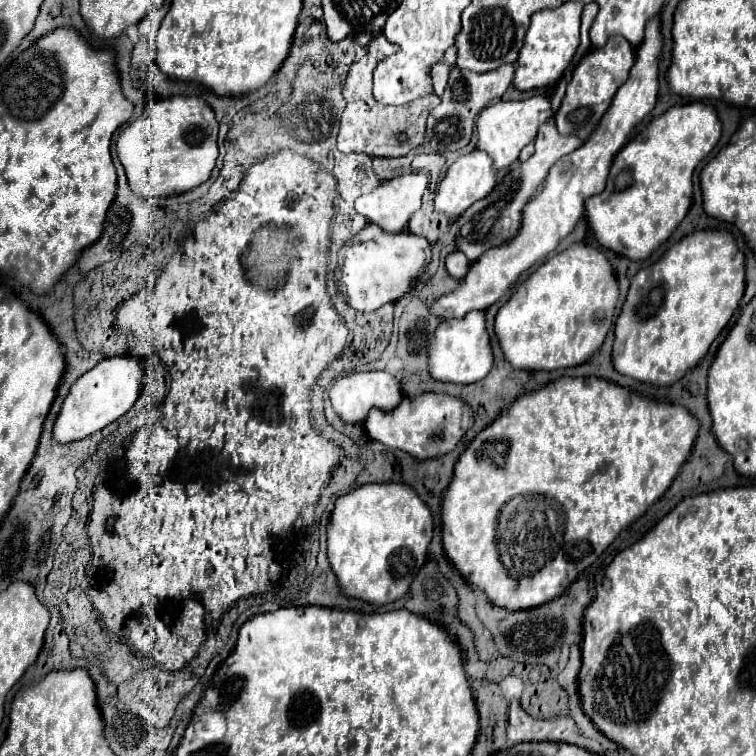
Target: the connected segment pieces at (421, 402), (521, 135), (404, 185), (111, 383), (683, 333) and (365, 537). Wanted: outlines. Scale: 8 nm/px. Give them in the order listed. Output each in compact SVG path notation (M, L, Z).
M421 393L413 399L405 397L391 413L371 409L365 421L365 431L373 441L405 451L415 459L433 459L453 451L471 425L473 411L465 401L441 393Z
M533 95L523 101L497 101L485 107L477 119L477 149L485 151L493 159L493 167L505 169L519 159L519 151L531 143L539 131L539 125L553 117L553 109L547 97Z
M409 173L383 181L375 191L365 193L355 201L355 211L363 215L367 221L379 225L381 229L387 229L389 233L399 233L407 227L409 217L421 207L421 197L427 185L429 185L429 177L425 173Z
M109 357L97 363L91 371L83 373L69 389L59 417L53 427L53 439L57 443L73 443L101 431L105 425L125 415L141 393L141 365L135 357Z
M695 231L633 279L615 323L613 367L651 385L671 385L693 369L739 307L745 259L727 231Z
M371 483L357 487L347 495L341 495L335 501L335 509L327 525L327 559L339 581L341 593L373 605L397 601L409 591L411 581L423 567L431 535L433 535L433 521L429 507L419 499L419 495L413 489L409 489L409 485Z

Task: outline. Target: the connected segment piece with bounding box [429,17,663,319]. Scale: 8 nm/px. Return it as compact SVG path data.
M655 17L655 21L651 21L651 25L647 27L645 41L639 47L637 61L631 69L629 79L615 93L611 107L601 117L593 135L579 149L559 159L551 167L541 193L537 193L523 211L525 217L523 217L523 227L519 235L507 245L489 249L479 261L475 261L457 289L449 291L447 295L441 295L437 301L429 305L429 313L433 313L439 319L463 319L473 309L481 309L481 311L487 309L513 287L513 283L519 279L523 271L533 267L537 261L545 259L551 251L555 251L561 239L565 239L573 231L577 221L583 217L585 199L603 191L609 167L617 151L629 141L633 127L655 107L657 89L659 89L657 61L661 55L661 47L663 43L659 35L659 17Z

